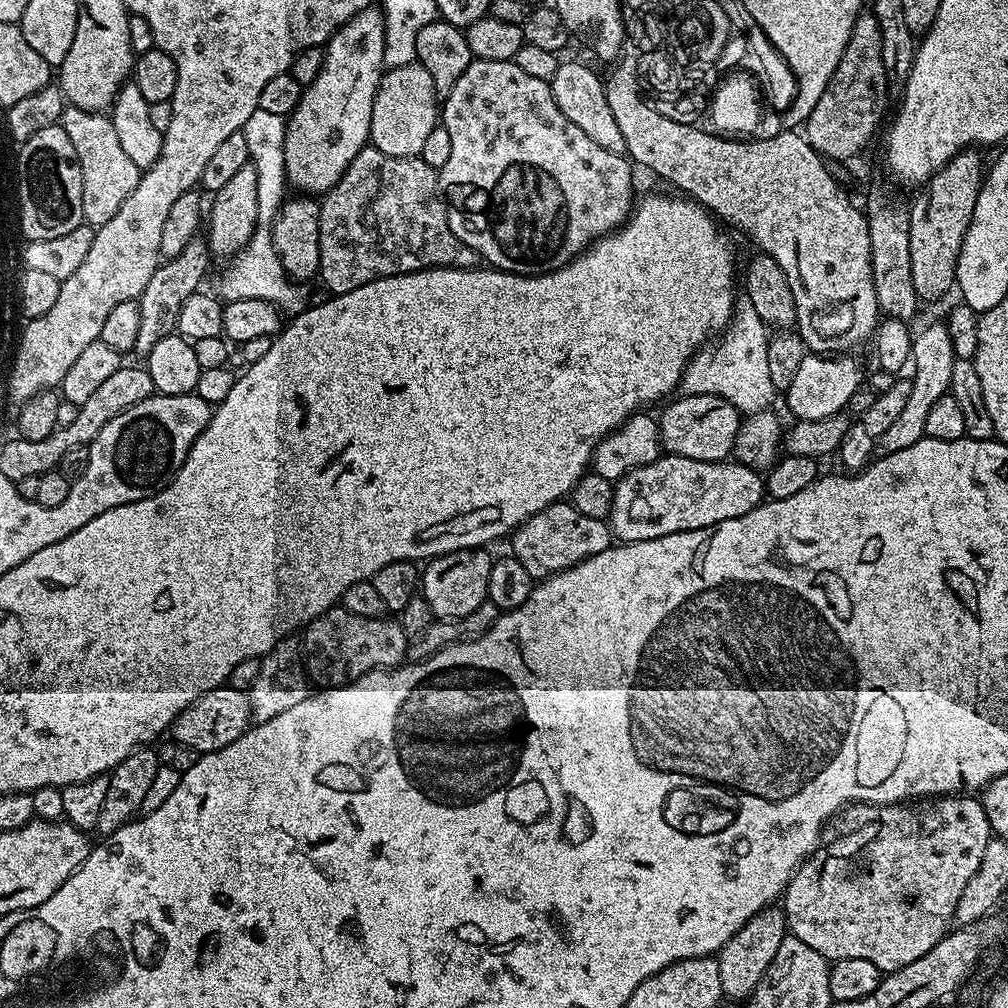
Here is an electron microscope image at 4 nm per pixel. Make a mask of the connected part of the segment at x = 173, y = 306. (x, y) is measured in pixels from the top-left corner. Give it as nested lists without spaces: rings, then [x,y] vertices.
[[[197,234],[186,242],[186,246],[177,256],[169,256],[154,270],[150,282],[146,282],[146,290],[142,290],[138,301],[142,322],[138,326],[138,342],[135,351],[147,354],[154,350],[156,343],[162,338],[173,335],[176,332],[178,322],[178,310],[182,310],[182,302],[190,298],[201,287],[204,280],[204,271],[208,268],[210,253],[208,242],[203,235]]]

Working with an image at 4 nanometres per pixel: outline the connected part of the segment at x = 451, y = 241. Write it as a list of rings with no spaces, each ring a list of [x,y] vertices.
[[[365,146],[352,159],[348,169],[338,178],[336,185],[323,193],[322,199],[319,201],[319,206],[320,271],[318,273],[318,280],[321,280],[329,288],[329,293],[332,296],[341,296],[350,290],[358,290],[358,286],[366,286],[366,282],[374,282],[378,278],[386,278],[387,276],[401,276],[402,274],[410,274],[411,272],[421,272],[427,268],[475,268],[481,263],[480,255],[474,250],[470,250],[470,246],[466,246],[466,242],[459,240],[454,234],[454,230],[450,230],[448,210],[440,195],[440,181],[437,169],[426,166],[426,162],[421,160],[419,156],[394,158],[390,154],[382,154],[382,150]]]

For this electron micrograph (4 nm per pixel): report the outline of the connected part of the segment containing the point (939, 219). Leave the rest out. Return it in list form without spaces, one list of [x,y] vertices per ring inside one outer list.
[[[969,146],[964,151],[950,158],[946,166],[928,179],[923,185],[920,197],[910,204],[910,275],[914,277],[914,290],[921,301],[936,300],[948,291],[953,291],[956,282],[958,254],[962,250],[962,242],[966,238],[966,230],[970,226],[970,218],[974,218],[974,202],[978,202],[980,185],[984,183],[986,164],[980,161],[975,147]]]

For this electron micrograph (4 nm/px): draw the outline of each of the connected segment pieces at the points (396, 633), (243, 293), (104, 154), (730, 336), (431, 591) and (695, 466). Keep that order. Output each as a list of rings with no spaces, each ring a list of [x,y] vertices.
[[[343,606],[329,608],[311,620],[302,635],[302,663],[307,679],[321,689],[341,688],[367,672],[391,670],[405,663],[410,643],[399,619],[358,618],[358,614],[350,614]]]
[[[256,108],[254,114],[243,126],[246,146],[250,146],[252,159],[250,163],[256,167],[258,174],[258,222],[256,233],[244,249],[231,257],[232,264],[220,276],[217,293],[223,301],[258,299],[270,302],[281,313],[295,314],[309,307],[308,292],[303,283],[297,282],[285,272],[280,264],[280,256],[272,241],[272,226],[276,223],[276,214],[286,199],[286,177],[284,175],[284,143],[288,125],[285,117],[270,114],[266,110]]]
[[[65,107],[60,125],[66,130],[70,142],[74,142],[74,154],[78,154],[78,166],[82,170],[82,214],[84,223],[99,226],[110,222],[118,214],[118,206],[126,202],[138,186],[142,169],[134,166],[114,134],[114,126],[107,115],[87,112],[81,108]]]
[[[737,299],[731,321],[719,339],[695,352],[691,362],[684,367],[679,391],[685,396],[714,394],[718,398],[726,398],[726,402],[730,402],[730,406],[737,408],[741,414],[769,411],[778,396],[766,359],[769,335],[768,325],[758,318],[748,299]]]
[[[467,548],[450,554],[434,556],[423,565],[419,587],[433,617],[442,620],[460,620],[466,614],[474,614],[478,606],[488,599],[490,570],[493,553],[484,548]]]
[[[661,454],[654,462],[638,466],[627,472],[621,480],[615,481],[606,523],[617,541],[653,540],[679,532],[712,528],[730,518],[750,514],[750,510],[763,504],[765,499],[764,476],[757,469],[739,462],[702,462],[694,458]]]

